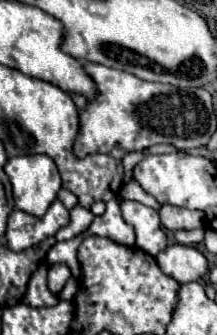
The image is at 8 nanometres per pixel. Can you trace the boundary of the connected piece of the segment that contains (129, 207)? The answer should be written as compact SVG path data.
M122 200L122 216L136 230L136 246L150 256L156 256L166 248L166 234L162 232L158 212L138 202Z

